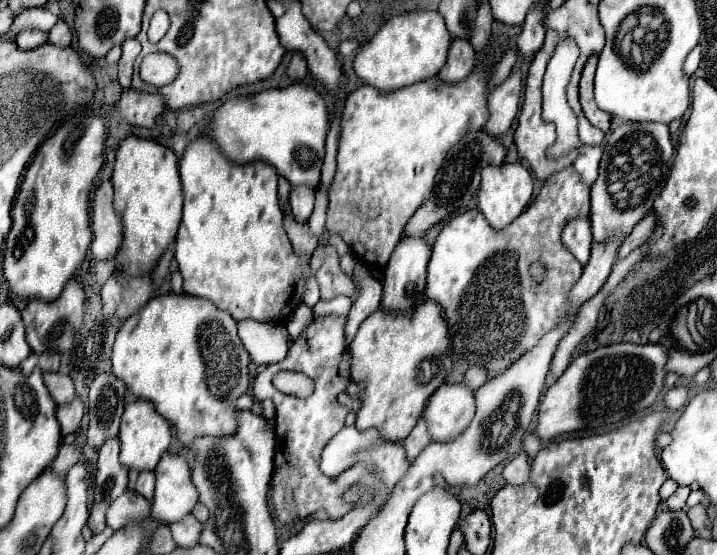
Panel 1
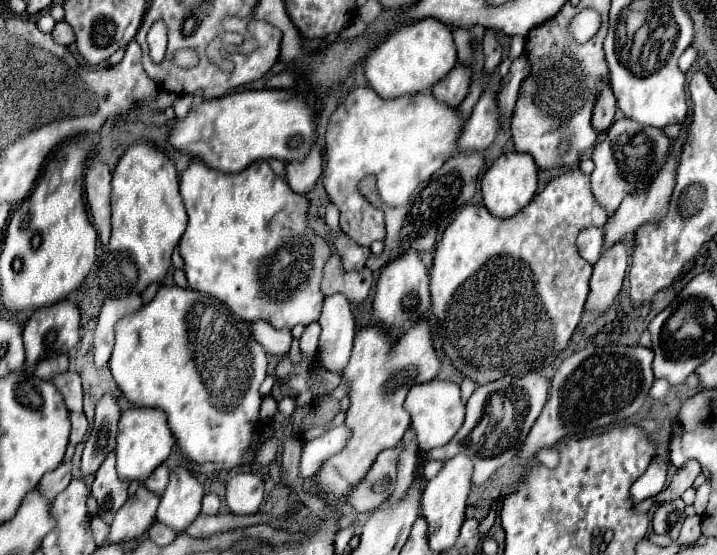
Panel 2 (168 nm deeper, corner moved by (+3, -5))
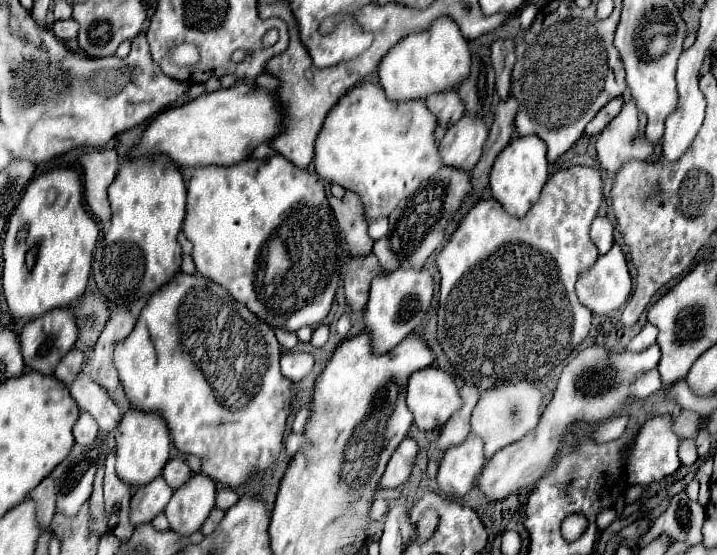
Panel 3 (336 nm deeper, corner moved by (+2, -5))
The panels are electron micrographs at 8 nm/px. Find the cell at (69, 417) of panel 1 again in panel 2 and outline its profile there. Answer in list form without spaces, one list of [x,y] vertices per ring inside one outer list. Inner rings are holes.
[[[71,412],[71,424],[73,424],[73,428],[71,428],[71,438],[69,438],[69,442],[71,442],[73,446],[77,446],[79,442],[83,442],[83,438],[85,438],[85,434],[87,434],[87,428],[89,428],[89,422],[87,422],[85,414]]]

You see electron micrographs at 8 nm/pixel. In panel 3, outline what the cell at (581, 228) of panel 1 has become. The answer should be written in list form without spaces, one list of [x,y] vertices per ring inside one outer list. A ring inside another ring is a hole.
[[[596,216],[590,226],[590,240],[596,244],[598,254],[606,254],[614,244],[614,226],[606,216]]]

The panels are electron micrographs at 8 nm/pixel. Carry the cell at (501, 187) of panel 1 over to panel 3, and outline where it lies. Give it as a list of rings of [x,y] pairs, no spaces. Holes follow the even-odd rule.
[[[538,136],[518,138],[510,142],[496,158],[492,172],[490,172],[490,190],[492,196],[502,204],[502,208],[510,216],[524,216],[532,204],[536,204],[542,186],[548,180],[548,162],[546,162],[546,148]]]

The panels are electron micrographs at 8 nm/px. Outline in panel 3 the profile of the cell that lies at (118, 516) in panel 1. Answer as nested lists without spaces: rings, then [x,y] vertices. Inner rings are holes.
[[[158,476],[150,484],[138,488],[130,502],[130,522],[134,526],[152,522],[164,510],[170,496],[172,496],[172,490],[168,488],[168,484],[164,484],[162,476]]]

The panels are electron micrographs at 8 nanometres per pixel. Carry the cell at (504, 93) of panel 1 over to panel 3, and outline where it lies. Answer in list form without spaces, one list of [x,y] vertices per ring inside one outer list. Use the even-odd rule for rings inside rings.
[[[462,116],[440,140],[440,156],[446,166],[472,170],[488,140],[488,126],[480,116]]]

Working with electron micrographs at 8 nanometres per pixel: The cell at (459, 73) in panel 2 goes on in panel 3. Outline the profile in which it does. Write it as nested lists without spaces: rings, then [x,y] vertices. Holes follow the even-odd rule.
[[[454,88],[428,96],[426,106],[438,118],[438,124],[454,124],[464,116],[464,102]]]

